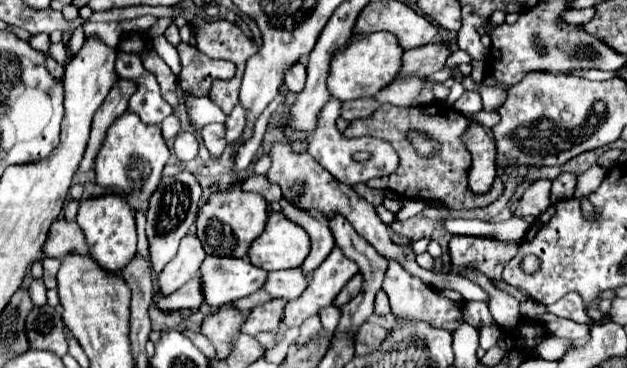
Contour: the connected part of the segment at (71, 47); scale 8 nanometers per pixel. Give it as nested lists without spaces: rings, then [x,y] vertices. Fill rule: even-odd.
[[[84,26],[78,27],[72,34],[70,41],[67,44],[69,55],[73,58],[77,51],[82,47],[84,43]]]

